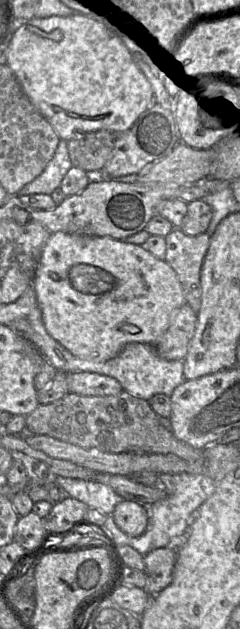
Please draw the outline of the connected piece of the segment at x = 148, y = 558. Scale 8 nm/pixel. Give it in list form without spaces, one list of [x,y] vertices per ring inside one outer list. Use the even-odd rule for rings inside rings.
[[[163,547],[150,550],[144,555],[146,586],[143,590],[151,597],[165,589],[173,578],[176,549]]]

